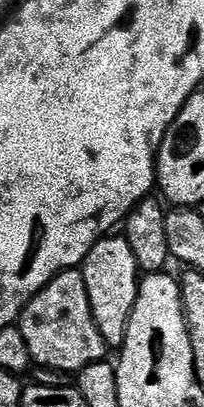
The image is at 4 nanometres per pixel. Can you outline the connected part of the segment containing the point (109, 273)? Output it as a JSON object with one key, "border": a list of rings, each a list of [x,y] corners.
{"border":[[[122,235],[101,237],[94,247],[90,247],[90,255],[86,255],[82,272],[86,279],[86,295],[90,295],[90,307],[94,311],[94,321],[98,323],[109,350],[119,351],[124,347],[126,331],[140,294],[142,270],[134,255],[134,247],[130,247]]]}

